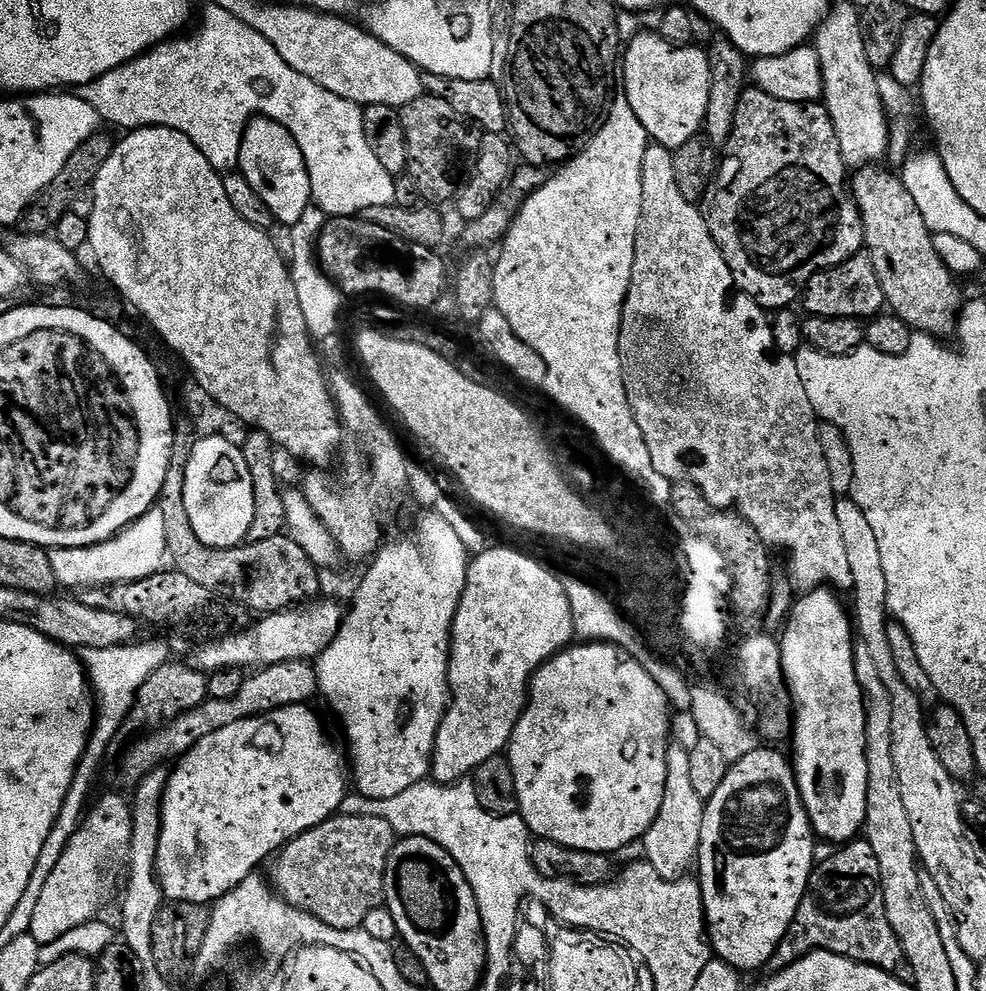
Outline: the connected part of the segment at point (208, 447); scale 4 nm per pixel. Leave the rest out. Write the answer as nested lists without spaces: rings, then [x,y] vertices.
[[[199,437],[186,467],[185,504],[193,530],[206,546],[232,548],[244,544],[254,522],[254,482],[250,482],[244,449],[224,438]]]

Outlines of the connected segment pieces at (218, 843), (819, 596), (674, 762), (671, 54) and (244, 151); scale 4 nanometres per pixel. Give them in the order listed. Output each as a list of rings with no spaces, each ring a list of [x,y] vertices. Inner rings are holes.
[[[291,704],[275,708],[272,712],[261,712],[259,716],[248,716],[245,720],[230,722],[230,726],[222,726],[222,730],[214,730],[214,734],[210,734],[210,738],[202,738],[202,742],[198,742],[185,756],[181,756],[175,767],[171,769],[168,777],[168,789],[164,792],[156,877],[160,879],[160,889],[164,892],[165,897],[169,901],[181,904],[207,905],[225,892],[238,887],[248,875],[255,873],[260,868],[259,864],[267,856],[269,858],[275,857],[280,849],[290,843],[295,836],[300,836],[306,830],[310,830],[314,826],[326,822],[331,816],[337,815],[341,811],[340,803],[343,802],[348,788],[350,792],[350,768],[346,763],[345,753],[341,752],[336,752],[327,730],[324,729],[323,722],[316,717],[315,710],[308,704]]]
[[[828,586],[803,593],[793,603],[792,611],[782,628],[784,637],[779,637],[778,643],[780,668],[784,671],[784,682],[788,687],[788,695],[794,709],[790,756],[796,770],[796,785],[812,823],[813,833],[821,841],[833,840],[833,845],[840,846],[857,839],[864,827],[868,766],[866,710],[864,696],[856,678],[854,624],[845,601],[843,604],[835,594],[837,595]]]
[[[673,743],[668,749],[666,758],[666,794],[662,798],[662,810],[658,810],[658,818],[646,830],[642,847],[644,847],[643,859],[662,878],[678,880],[685,875],[688,867],[695,865],[700,851],[700,839],[702,838],[702,818],[704,817],[704,805],[706,801],[698,798],[694,785],[690,779],[690,754],[685,745]]]
[[[659,31],[641,32],[640,35],[627,41],[626,47],[622,52],[622,68],[624,64],[624,87],[622,93],[629,100],[629,104],[634,114],[638,116],[638,120],[645,127],[649,141],[660,144],[663,148],[678,149],[686,142],[690,142],[703,129],[704,119],[706,118],[706,106],[710,102],[710,62],[708,61],[707,51],[703,47],[687,46],[681,47],[678,44],[672,44],[666,41],[660,35]]]
[[[265,116],[248,121],[240,147],[238,171],[246,178],[246,182],[250,182],[254,194],[258,194],[262,202],[266,202],[277,225],[296,224],[298,218],[302,218],[302,214],[306,214],[306,210],[313,203],[310,174],[306,170],[306,158],[302,158],[298,142],[294,142],[286,126],[267,120]]]

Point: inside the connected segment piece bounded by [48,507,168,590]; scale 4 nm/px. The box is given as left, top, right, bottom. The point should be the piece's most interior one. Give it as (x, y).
(136, 552)

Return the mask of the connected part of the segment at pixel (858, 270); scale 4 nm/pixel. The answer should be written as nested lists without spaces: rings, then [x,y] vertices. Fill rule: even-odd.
[[[866,250],[857,256],[851,256],[833,268],[816,272],[806,282],[802,293],[803,311],[808,316],[822,318],[854,318],[867,321],[885,311],[886,305],[882,294],[882,282],[878,282],[878,273],[874,271],[874,262]]]

